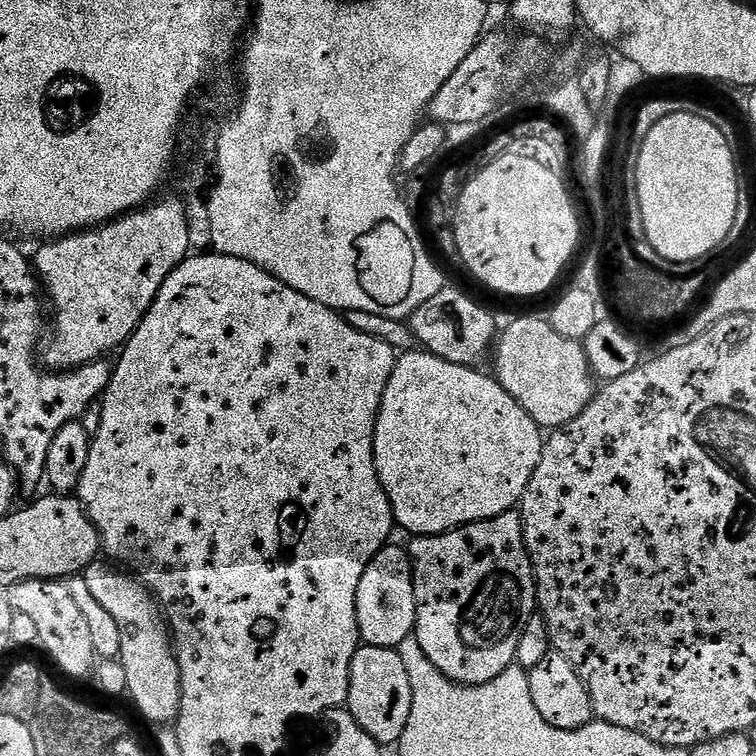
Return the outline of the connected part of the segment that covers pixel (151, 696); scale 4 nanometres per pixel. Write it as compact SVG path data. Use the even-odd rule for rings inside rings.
M98 558L89 568L85 568L82 578L86 582L86 586L90 586L90 594L94 594L94 598L114 617L114 623L118 625L118 634L122 637L122 650L118 659L122 662L122 666L126 666L127 695L132 696L137 710L150 723L164 724L160 726L171 725L180 714L182 678L180 677L180 667L178 666L172 634L156 597L152 595L147 584L104 558Z

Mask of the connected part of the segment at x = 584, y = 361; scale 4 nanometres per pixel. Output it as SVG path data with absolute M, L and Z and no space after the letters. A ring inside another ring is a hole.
M524 316L521 320L516 320L508 329L499 333L498 339L494 345L494 360L496 356L495 379L499 380L500 385L534 418L534 422L541 430L555 430L564 428L586 406L596 395L598 388L594 383L592 368L588 364L588 359L584 353L584 345L579 340L562 338L558 330L554 330L547 319L539 320L536 316Z

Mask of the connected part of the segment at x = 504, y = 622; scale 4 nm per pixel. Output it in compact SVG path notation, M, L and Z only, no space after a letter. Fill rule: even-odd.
M513 510L498 518L467 524L437 536L417 536L411 542L413 544L410 544L410 555L414 574L414 598L416 599L416 631L414 635L418 646L422 646L422 654L426 654L426 658L430 658L430 662L434 662L434 666L438 666L438 670L442 670L442 674L446 674L446 678L459 684L478 686L486 682L494 682L494 678L498 678L498 674L502 674L516 664L516 651L518 642L522 638L522 630L526 630L530 618L537 615L538 612L536 574L532 571L532 557L529 556L528 547L524 541L524 523L520 520L519 511Z

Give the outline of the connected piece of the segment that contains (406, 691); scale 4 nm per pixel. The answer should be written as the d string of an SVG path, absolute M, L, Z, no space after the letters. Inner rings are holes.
M369 644L361 646L354 654L354 662L350 662L350 690L346 711L381 746L396 746L406 730L406 722L410 722L411 709L410 678L406 675L406 666L402 663L399 651Z

